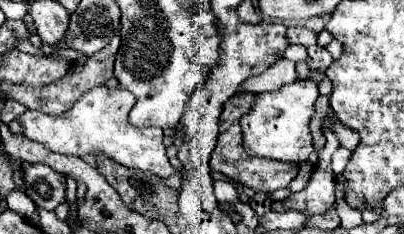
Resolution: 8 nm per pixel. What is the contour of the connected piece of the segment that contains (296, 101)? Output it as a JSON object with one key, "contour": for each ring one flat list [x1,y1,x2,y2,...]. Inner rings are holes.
{"contour":[[296,80,282,86,278,92,258,94,250,114,240,120,244,132,244,146,248,152,288,162,304,162,312,152,312,136,308,130,310,116,314,114,314,102,318,98,318,86,312,80]]}

